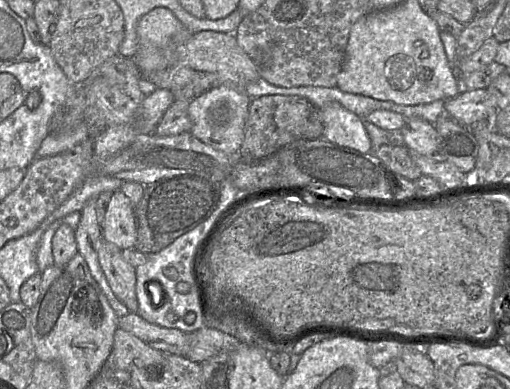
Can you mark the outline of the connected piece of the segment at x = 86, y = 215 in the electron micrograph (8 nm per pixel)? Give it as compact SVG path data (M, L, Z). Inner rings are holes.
M90 200L89 202L87 202L84 208L80 211L80 214L80 221L78 223L78 226L74 230L78 253L84 258L92 277L98 283L111 308L115 311L119 318L128 315L128 313L130 313L128 308L112 292L98 261L97 249L98 242L102 237L102 231L96 216L95 200Z

